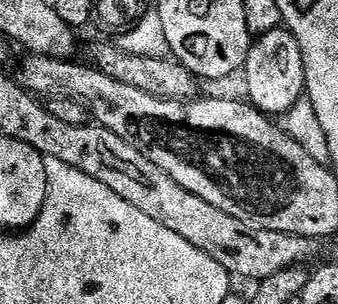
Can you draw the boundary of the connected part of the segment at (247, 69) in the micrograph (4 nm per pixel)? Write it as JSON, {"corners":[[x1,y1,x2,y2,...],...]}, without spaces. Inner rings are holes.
{"corners":[[279,28,280,30,268,30,264,35,257,37,252,43,248,58,242,67,242,75,244,74,244,82,248,85,247,101,255,106,262,114,269,116,277,116,276,114,284,114,287,110,292,110,296,106,296,101,301,101,304,89,304,57,302,56,302,48,300,47,299,37,293,31,287,28]]}

